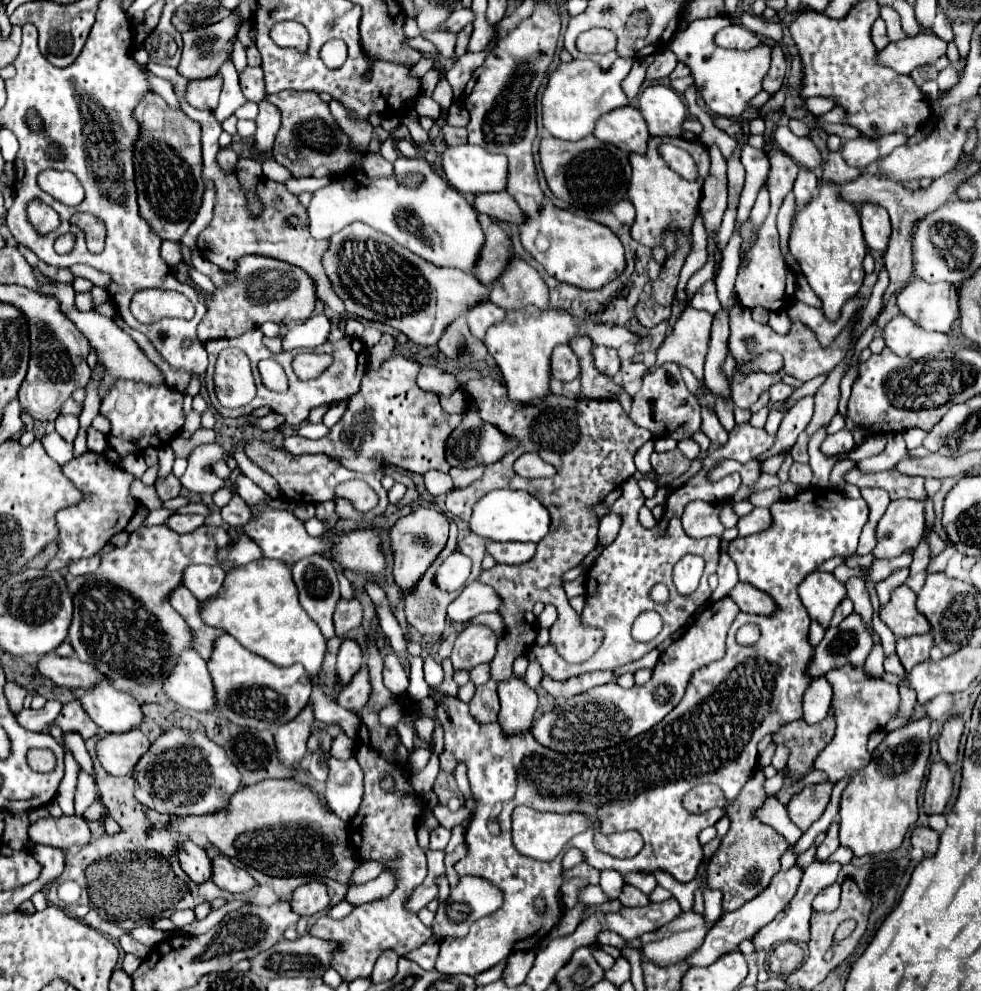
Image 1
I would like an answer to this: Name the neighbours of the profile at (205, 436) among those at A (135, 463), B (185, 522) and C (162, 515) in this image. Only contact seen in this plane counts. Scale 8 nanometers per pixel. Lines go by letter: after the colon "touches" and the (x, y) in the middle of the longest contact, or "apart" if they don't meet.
A: apart
B: apart
C: apart

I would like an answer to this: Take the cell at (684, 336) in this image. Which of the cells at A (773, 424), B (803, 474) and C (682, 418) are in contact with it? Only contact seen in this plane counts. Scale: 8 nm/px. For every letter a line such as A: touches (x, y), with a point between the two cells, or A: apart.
A: apart
B: apart
C: touches (669, 360)

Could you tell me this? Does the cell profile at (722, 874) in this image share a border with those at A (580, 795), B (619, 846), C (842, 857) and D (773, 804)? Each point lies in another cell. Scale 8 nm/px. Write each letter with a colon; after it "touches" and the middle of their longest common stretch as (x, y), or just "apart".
A: touches (742, 789)
B: apart
C: apart
D: touches (768, 823)

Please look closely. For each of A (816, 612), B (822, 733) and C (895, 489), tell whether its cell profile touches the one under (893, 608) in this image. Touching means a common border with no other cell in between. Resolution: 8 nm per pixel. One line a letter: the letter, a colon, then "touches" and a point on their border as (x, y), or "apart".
A: apart
B: apart
C: apart

